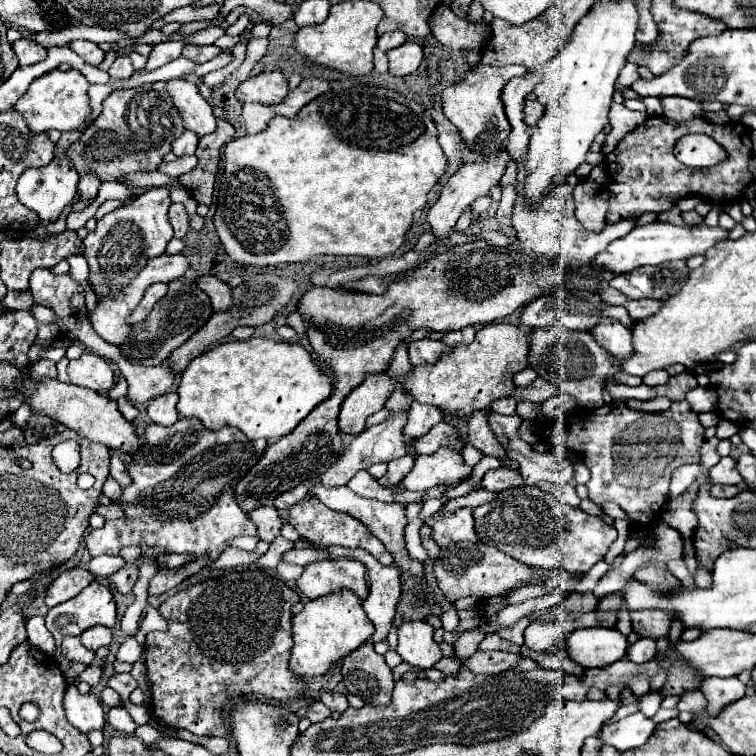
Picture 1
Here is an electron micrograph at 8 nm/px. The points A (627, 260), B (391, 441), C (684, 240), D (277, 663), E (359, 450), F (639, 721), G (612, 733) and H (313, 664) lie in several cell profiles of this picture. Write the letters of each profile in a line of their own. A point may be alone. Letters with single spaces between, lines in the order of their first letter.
A C
B E
D
F G
H

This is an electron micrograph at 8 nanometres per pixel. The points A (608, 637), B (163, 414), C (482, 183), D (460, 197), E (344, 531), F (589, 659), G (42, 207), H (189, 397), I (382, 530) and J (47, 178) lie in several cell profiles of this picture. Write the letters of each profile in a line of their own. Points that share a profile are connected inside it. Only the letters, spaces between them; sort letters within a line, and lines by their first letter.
A F
B
C D
E
G J
H
I

